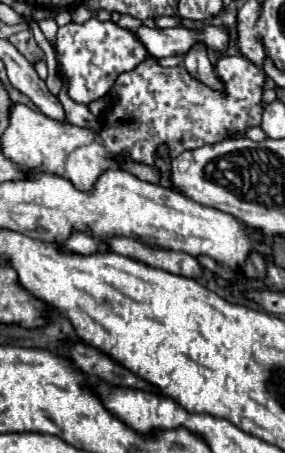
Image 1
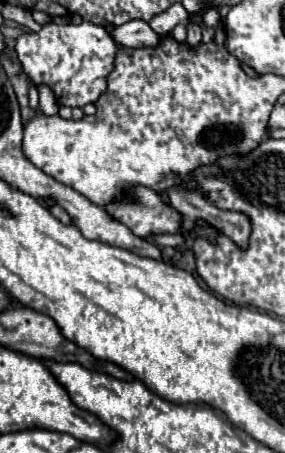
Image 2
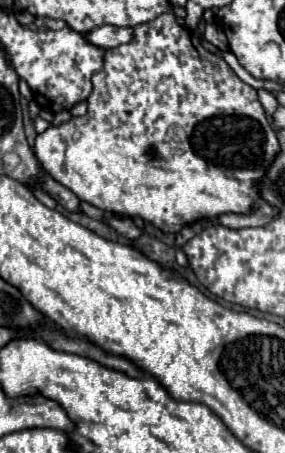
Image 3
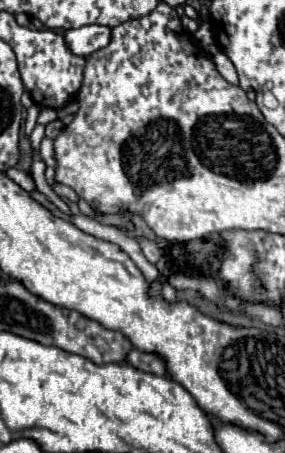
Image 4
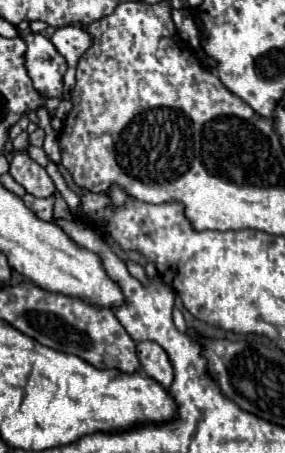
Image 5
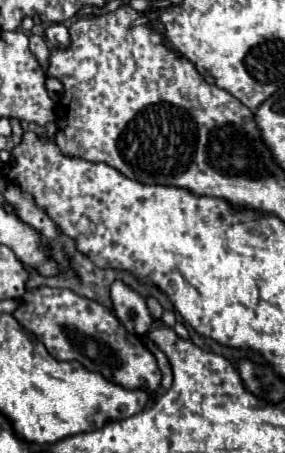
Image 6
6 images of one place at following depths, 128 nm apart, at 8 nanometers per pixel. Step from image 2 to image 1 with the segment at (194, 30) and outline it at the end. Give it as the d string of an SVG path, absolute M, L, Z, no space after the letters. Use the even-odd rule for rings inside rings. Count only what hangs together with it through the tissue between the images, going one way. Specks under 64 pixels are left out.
M192 48L192 52L188 52L188 56L184 58L184 66L186 70L192 74L194 80L202 82L204 86L208 86L210 90L216 90L220 94L224 94L224 86L220 84L220 80L214 74L214 68L204 52L204 48Z

